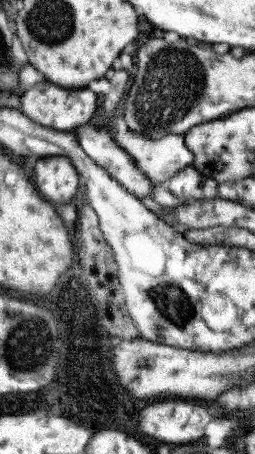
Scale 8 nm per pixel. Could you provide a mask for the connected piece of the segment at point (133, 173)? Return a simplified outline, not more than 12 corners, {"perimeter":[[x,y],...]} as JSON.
{"perimeter":[[99,121],[73,132],[85,155],[123,191],[151,197],[151,183]]}

